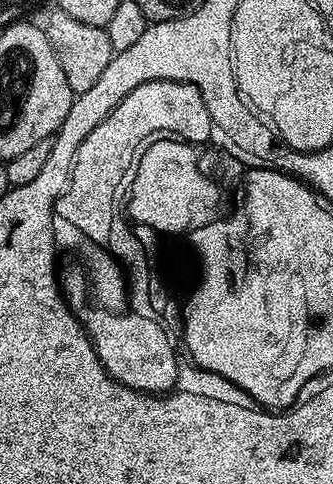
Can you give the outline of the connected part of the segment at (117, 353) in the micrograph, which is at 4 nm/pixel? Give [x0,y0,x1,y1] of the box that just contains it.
[63,276,181,395]

